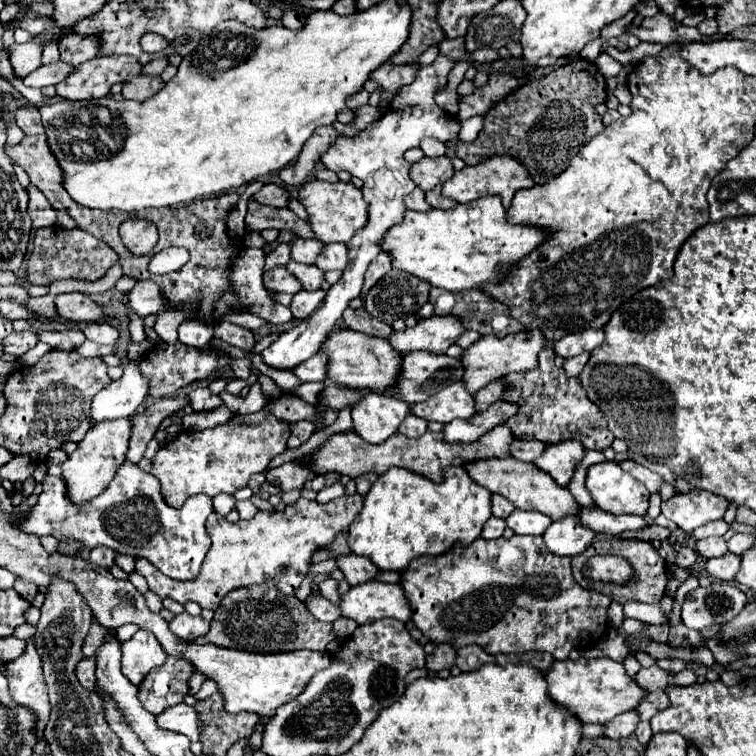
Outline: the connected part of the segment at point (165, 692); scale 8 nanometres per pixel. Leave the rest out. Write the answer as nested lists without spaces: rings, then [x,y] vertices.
[[[168,657],[160,669],[152,669],[138,687],[138,699],[146,711],[160,715],[164,709],[178,705],[188,695],[188,681],[196,673],[184,657]]]

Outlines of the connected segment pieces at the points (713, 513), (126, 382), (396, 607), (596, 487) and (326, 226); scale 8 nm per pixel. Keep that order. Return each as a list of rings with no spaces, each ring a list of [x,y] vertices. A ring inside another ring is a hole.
[[[692,489],[690,493],[680,493],[664,501],[662,513],[666,515],[666,519],[674,521],[682,531],[692,533],[694,529],[710,521],[722,519],[726,507],[728,501],[724,501],[724,497],[700,489]]]
[[[128,361],[124,365],[124,375],[92,399],[92,419],[94,423],[116,417],[132,417],[148,395],[148,379],[140,373],[140,361]]]
[[[370,581],[352,587],[348,595],[342,597],[342,615],[354,619],[358,625],[388,617],[408,623],[412,619],[412,609],[402,585]]]
[[[614,461],[590,465],[586,487],[594,503],[608,513],[644,515],[648,509],[650,491]]]
[[[314,179],[300,187],[298,201],[310,215],[310,227],[314,235],[324,243],[348,243],[356,235],[356,231],[360,231],[368,223],[368,203],[364,201],[362,191],[352,183],[328,183]]]

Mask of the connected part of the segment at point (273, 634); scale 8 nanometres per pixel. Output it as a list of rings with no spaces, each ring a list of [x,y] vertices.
[[[266,581],[264,585],[240,587],[228,593],[228,597],[224,597],[220,607],[214,611],[210,631],[196,641],[254,653],[282,653],[296,649],[326,651],[326,645],[334,639],[336,635],[330,623],[318,621],[300,599],[286,597],[274,581]]]

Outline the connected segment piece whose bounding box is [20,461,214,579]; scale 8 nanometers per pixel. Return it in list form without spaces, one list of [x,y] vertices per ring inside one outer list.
[[[126,461],[118,467],[116,475],[112,477],[108,487],[98,497],[86,503],[80,503],[80,505],[70,499],[64,477],[46,475],[42,481],[42,493],[38,495],[38,503],[34,505],[32,513],[20,525],[26,533],[36,533],[40,537],[52,535],[58,541],[66,541],[66,539],[78,541],[82,549],[88,549],[88,551],[94,547],[110,547],[122,555],[144,557],[172,579],[192,579],[192,577],[198,577],[206,551],[210,549],[210,537],[204,529],[204,523],[212,511],[214,511],[212,499],[208,495],[192,495],[180,509],[170,507],[160,493],[160,481],[156,481],[152,473],[144,473],[136,463]]]

